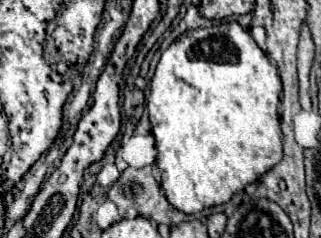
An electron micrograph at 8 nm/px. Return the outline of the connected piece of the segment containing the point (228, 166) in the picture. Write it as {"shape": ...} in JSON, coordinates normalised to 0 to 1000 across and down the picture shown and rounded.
{"shape":[[[735,88],[592,122],[542,164],[542,181],[505,223],[467,340],[461,475],[492,626],[486,693],[505,710],[498,769],[523,845],[548,878],[617,895],[679,853],[704,853],[729,811],[810,752],[879,668],[866,483],[872,391],[879,349],[866,290],[779,155],[779,130]]]}

